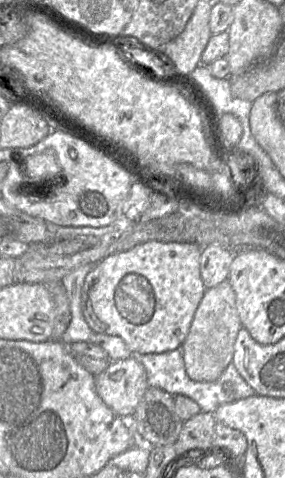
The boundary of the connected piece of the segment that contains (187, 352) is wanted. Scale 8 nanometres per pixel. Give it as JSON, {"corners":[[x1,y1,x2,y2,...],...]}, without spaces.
{"corners":[[228,280,208,288,195,311,189,332,181,345,184,366,190,379,198,382,217,380,232,362,234,344,242,327,236,296]]}

